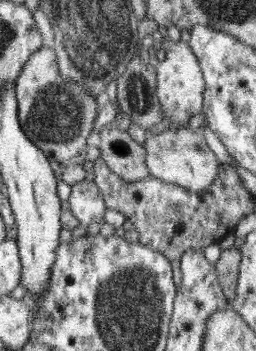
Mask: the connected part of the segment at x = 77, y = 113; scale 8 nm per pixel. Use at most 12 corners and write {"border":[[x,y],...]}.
{"border":[[38,49],[16,79],[22,131],[49,162],[85,153],[102,102]]}

